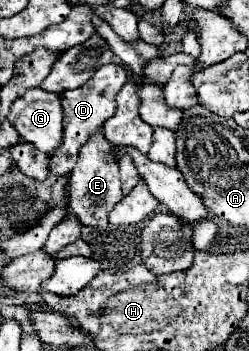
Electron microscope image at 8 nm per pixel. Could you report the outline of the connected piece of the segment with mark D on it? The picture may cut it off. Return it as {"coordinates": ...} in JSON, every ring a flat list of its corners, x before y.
{"coordinates":[[109,63,109,65,99,67,85,85,81,85,79,89,73,89,73,91,65,91,61,95,61,99,63,99,63,141,53,153,49,153,49,171,51,173,69,177,69,173,73,171,73,165,79,157,81,145,85,141,89,141,89,137,93,137,93,133,99,133,103,123,109,117,113,117,113,113,117,111,115,95,123,89,125,83,127,83,125,69]]}

